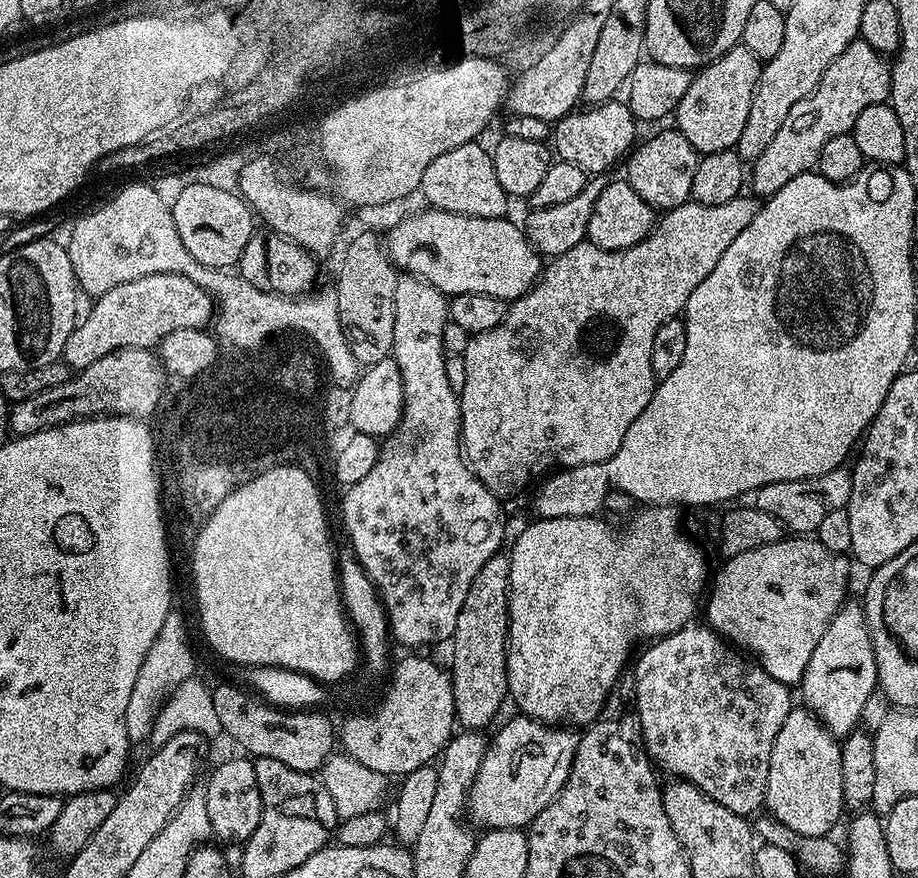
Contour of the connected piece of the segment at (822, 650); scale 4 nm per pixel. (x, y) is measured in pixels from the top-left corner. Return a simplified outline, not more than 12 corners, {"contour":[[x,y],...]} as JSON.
{"contour":[[845,602],[798,685],[833,736],[877,688],[864,605]]}

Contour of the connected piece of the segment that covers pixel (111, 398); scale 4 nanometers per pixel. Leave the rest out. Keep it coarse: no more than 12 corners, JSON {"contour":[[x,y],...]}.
{"contour":[[119,348],[9,409],[29,436],[115,412],[150,412],[160,376]]}

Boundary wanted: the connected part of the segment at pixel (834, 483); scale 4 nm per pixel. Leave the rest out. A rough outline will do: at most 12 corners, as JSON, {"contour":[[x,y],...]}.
{"contour":[[852,473],[770,482],[755,507],[792,534],[848,507]]}

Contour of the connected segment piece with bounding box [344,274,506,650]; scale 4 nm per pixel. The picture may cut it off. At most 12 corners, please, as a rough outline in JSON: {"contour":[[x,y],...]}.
{"contour":[[397,275],[404,413],[347,543],[391,639],[451,641],[501,551],[501,501],[464,458],[449,297]]}

